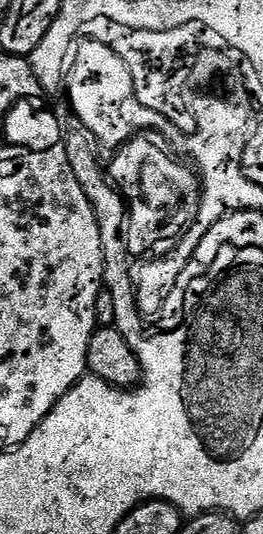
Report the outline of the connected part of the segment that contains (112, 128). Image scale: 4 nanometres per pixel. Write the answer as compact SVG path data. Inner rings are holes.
M83 44L83 52L73 52L73 71L69 76L69 92L71 88L71 108L75 116L111 150L119 150L130 136L138 137L152 131L156 136L164 137L162 116L155 120L148 110L140 108L131 92L130 76L123 76L123 68L115 68L115 56L111 56L108 48L100 44Z

